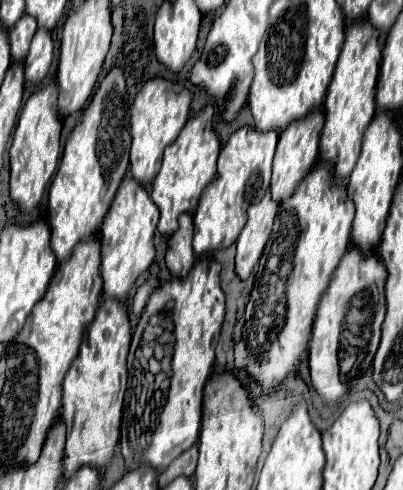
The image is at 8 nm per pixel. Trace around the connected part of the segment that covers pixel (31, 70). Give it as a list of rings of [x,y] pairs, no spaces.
[[[38,29],[32,39],[30,53],[24,59],[24,73],[26,73],[28,83],[40,83],[46,77],[52,57],[54,57],[52,51],[54,51],[54,43],[50,37],[50,31]]]

